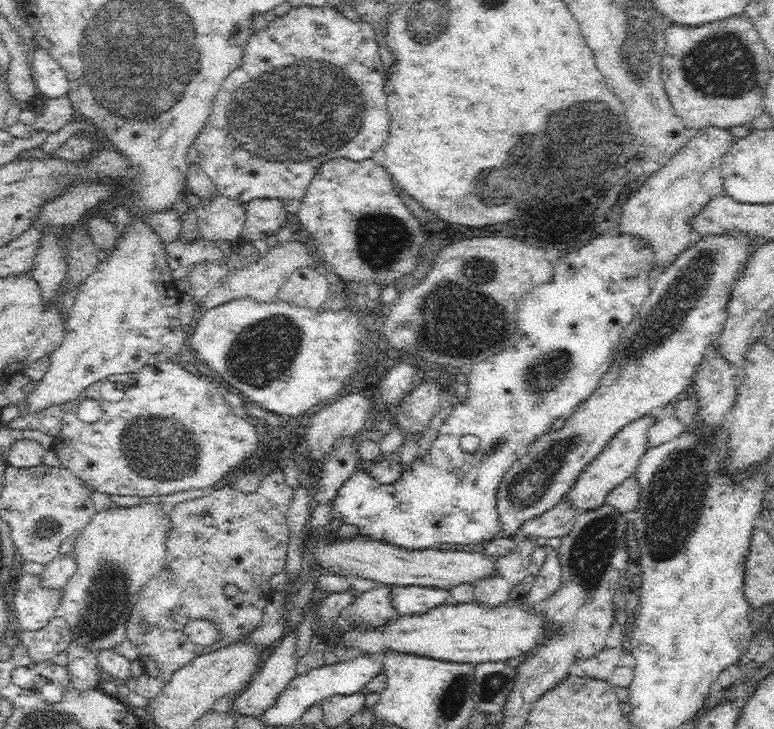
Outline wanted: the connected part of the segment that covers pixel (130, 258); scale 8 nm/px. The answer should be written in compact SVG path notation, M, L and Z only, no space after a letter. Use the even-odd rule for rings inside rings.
M134 220L119 241L119 246L112 250L113 255L101 261L101 265L85 280L82 294L76 297L74 308L66 320L64 340L48 357L47 372L36 382L34 390L24 396L21 402L23 412L32 414L54 405L60 407L75 398L90 399L84 398L84 389L92 382L100 382L99 392L108 379L114 379L120 373L138 374L148 366L175 360L181 352L182 343L189 339L179 322L181 293L175 288L175 280L158 236L144 223Z

